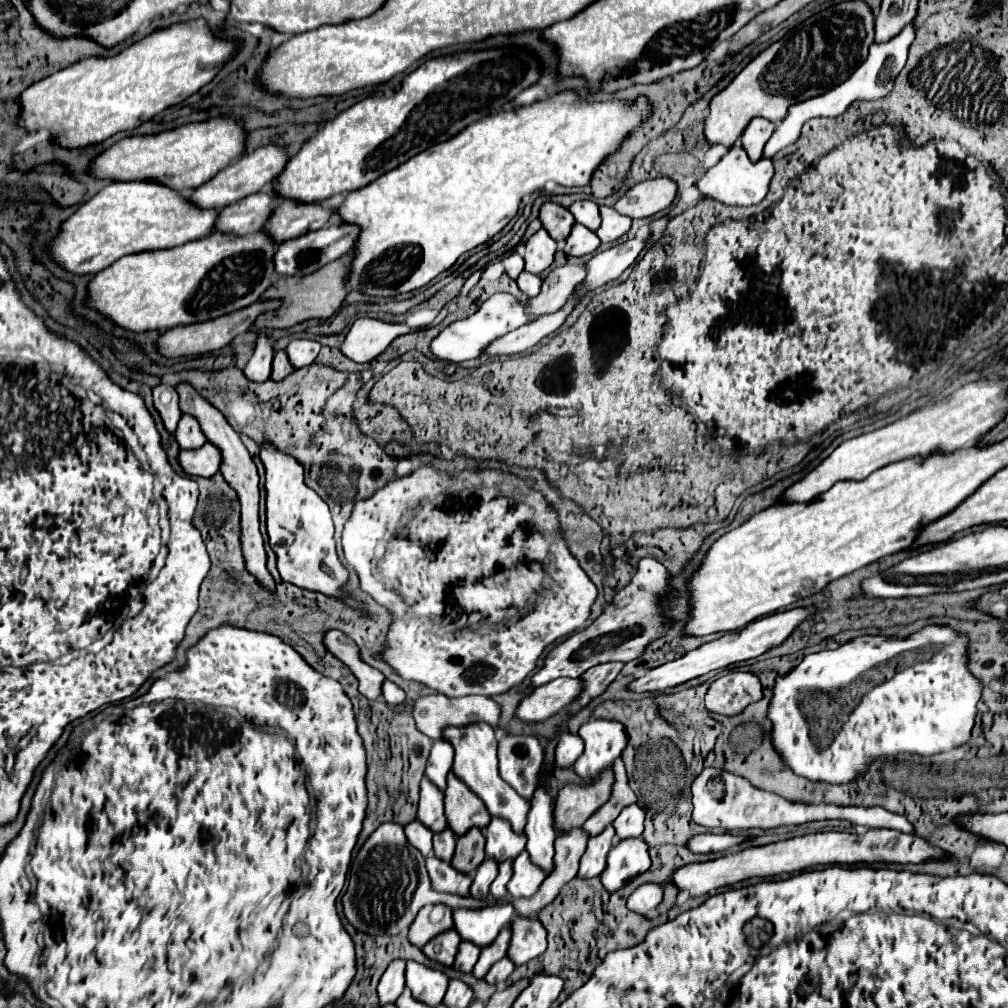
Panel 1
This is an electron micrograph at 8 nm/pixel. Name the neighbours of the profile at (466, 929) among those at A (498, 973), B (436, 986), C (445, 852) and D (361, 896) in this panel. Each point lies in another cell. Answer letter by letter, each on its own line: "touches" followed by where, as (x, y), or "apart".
A: apart
B: apart
C: apart
D: touches (476, 906)

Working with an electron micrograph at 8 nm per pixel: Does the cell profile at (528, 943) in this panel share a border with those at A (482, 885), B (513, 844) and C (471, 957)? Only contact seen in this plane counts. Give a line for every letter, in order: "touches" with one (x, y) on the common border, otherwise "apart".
A: apart
B: apart
C: apart

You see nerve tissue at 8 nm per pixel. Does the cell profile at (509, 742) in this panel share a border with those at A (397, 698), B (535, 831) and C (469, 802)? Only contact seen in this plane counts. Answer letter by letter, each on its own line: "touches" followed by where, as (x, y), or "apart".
A: apart
B: touches (536, 789)
C: apart

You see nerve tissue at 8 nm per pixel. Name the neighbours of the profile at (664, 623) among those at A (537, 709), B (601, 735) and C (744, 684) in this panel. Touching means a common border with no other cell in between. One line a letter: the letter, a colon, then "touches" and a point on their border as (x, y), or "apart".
A: touches (556, 678)
B: apart
C: apart

